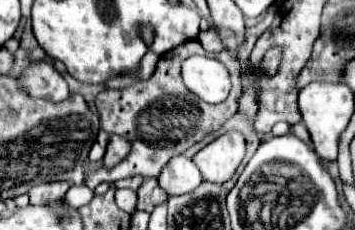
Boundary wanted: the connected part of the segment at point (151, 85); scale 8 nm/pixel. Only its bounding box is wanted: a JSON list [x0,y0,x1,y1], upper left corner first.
[84,40,242,190]

